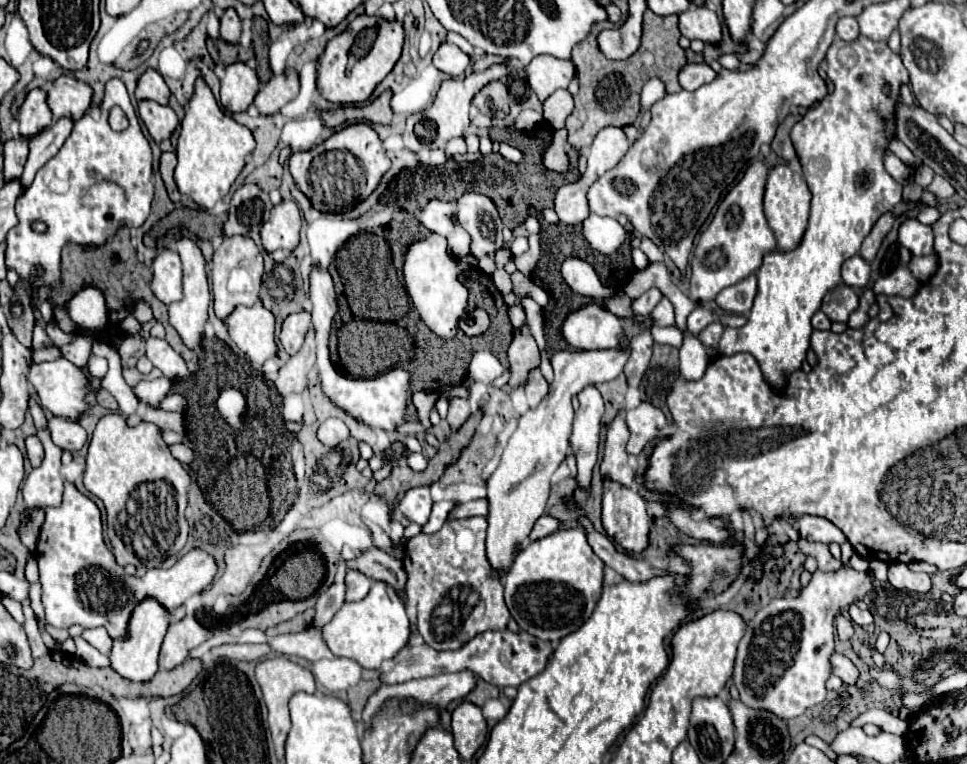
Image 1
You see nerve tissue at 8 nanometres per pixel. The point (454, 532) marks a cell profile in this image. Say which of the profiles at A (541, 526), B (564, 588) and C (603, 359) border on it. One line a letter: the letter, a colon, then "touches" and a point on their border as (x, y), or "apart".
A: apart
B: touches (504, 597)
C: touches (485, 550)

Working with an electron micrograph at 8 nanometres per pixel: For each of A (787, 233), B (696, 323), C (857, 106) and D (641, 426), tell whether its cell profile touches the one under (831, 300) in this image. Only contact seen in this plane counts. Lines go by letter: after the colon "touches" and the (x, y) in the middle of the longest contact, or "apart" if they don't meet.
A: apart
B: apart
C: touches (826, 293)
D: apart

